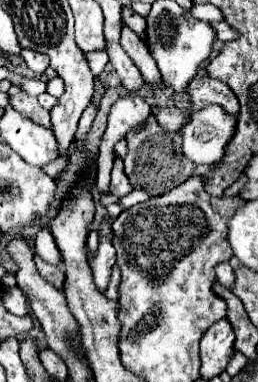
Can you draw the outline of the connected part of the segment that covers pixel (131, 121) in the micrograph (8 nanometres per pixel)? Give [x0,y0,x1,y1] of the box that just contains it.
[96,93,150,193]

